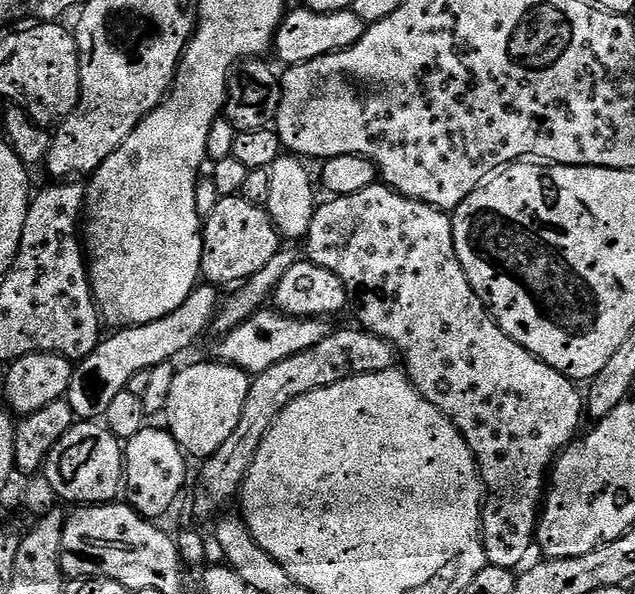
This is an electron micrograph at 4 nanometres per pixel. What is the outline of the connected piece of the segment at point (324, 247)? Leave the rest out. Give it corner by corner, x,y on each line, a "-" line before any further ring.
377,182
366,186
366,190
358,190
358,194
346,194
345,196
332,196
328,201
321,203
314,214
314,222
310,222
310,230
306,237
306,256
309,261
326,270
330,274
338,274
346,294
348,295
348,308
356,315
355,323
366,332
378,334
378,338
386,338
386,342
393,344
397,350
399,359
402,361
403,371
408,377
408,381
415,386
418,394
426,398
426,402
434,405
439,412
446,417
453,426
462,434
466,446
476,459
476,465
480,471
480,481
484,483
486,499
484,501
484,549
488,563
503,568
519,569
524,559
528,556
528,551
534,548
536,539
536,525
540,523
542,511
542,501
546,495
546,481
550,476
550,469
557,456
577,439
580,428
580,416
585,415
586,400
575,383
567,376
546,366
534,354
530,354
521,344
514,342
514,338
507,336
500,329
500,324
488,308
478,298
478,294
470,286
462,266
458,262
458,254
454,246
454,234
452,233
452,218
447,211
432,208
420,200
411,200
395,192
383,182

